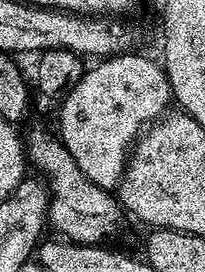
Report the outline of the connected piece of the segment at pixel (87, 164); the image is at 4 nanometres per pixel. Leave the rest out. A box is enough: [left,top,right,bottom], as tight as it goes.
[57,50,172,189]

